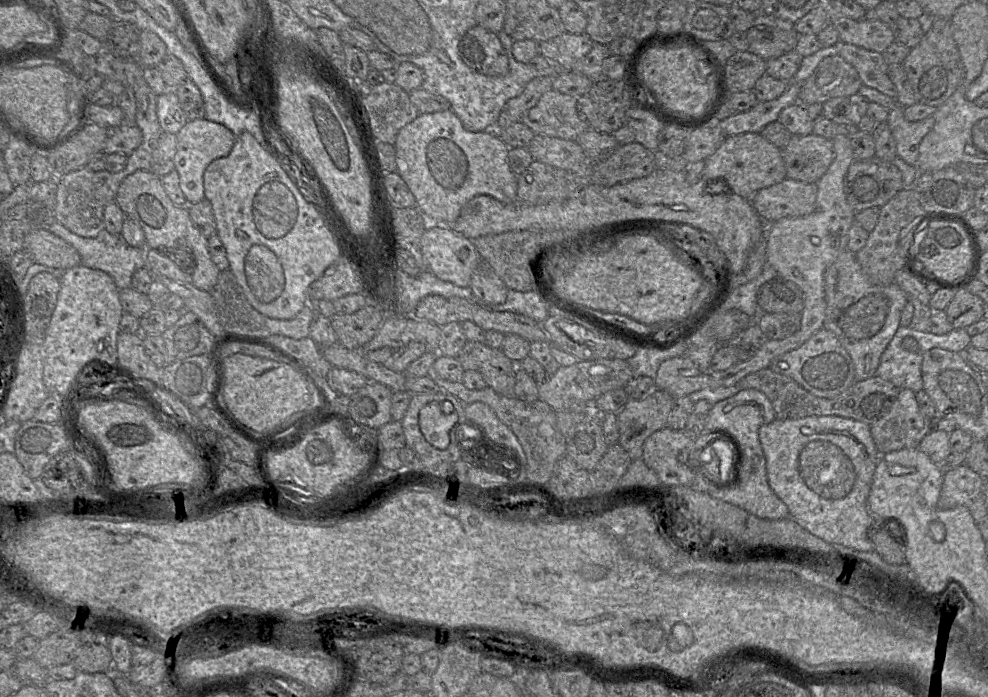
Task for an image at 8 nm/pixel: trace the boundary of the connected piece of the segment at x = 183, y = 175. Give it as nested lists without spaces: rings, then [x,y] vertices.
[[[205,118],[190,120],[176,135],[174,169],[179,175],[179,185],[187,204],[196,204],[204,199],[203,175],[207,166],[214,160],[229,155],[236,136],[225,126]]]

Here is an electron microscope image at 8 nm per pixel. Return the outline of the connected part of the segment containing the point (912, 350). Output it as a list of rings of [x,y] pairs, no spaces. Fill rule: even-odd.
[[[899,326],[893,338],[880,357],[875,376],[887,380],[899,389],[911,389],[918,392],[923,389],[922,361],[924,354],[932,348],[942,348],[957,353],[964,353],[971,345],[971,336],[966,328],[953,328],[950,332],[937,335],[930,331],[922,332],[912,327]]]

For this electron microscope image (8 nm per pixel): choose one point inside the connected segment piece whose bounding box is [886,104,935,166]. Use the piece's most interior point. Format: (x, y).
(907, 135)

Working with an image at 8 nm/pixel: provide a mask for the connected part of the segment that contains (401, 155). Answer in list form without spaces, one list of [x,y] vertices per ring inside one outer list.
[[[451,109],[419,114],[398,132],[394,148],[396,171],[414,196],[416,208],[430,224],[452,224],[459,217],[463,206],[478,195],[491,196],[503,204],[518,203],[518,175],[513,173],[507,161],[509,147],[493,130],[465,130]]]

